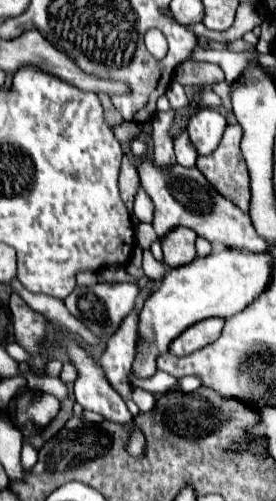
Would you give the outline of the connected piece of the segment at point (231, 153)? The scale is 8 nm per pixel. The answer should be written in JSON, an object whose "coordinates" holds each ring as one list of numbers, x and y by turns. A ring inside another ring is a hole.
{"coordinates":[[238,123,228,125,218,149,206,157,198,157,196,167,200,173,222,193,222,197,234,201,244,213,250,211,250,177,240,153,242,129]]}

